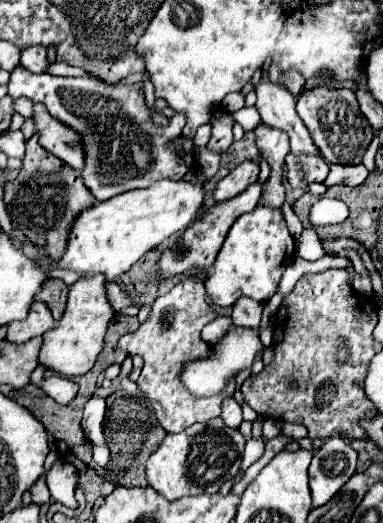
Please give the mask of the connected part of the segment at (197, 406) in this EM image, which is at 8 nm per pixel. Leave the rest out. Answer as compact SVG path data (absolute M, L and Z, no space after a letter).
M188 276L182 282L178 282L168 294L160 296L152 304L150 318L144 324L140 324L140 328L136 332L120 338L120 346L128 354L132 354L132 356L136 354L136 356L144 358L144 368L142 368L142 374L138 376L136 384L138 384L140 392L150 400L160 426L168 434L178 434L196 422L208 422L208 420L220 416L222 402L226 398L234 396L234 390L236 390L234 378L228 380L228 388L224 388L220 394L208 396L208 398L192 396L180 380L180 372L182 372L184 364L188 364L188 360L204 360L211 354L212 350L206 342L202 342L200 332L214 318L216 318L216 314L210 308L210 304L206 302L204 282L198 280L196 276Z

